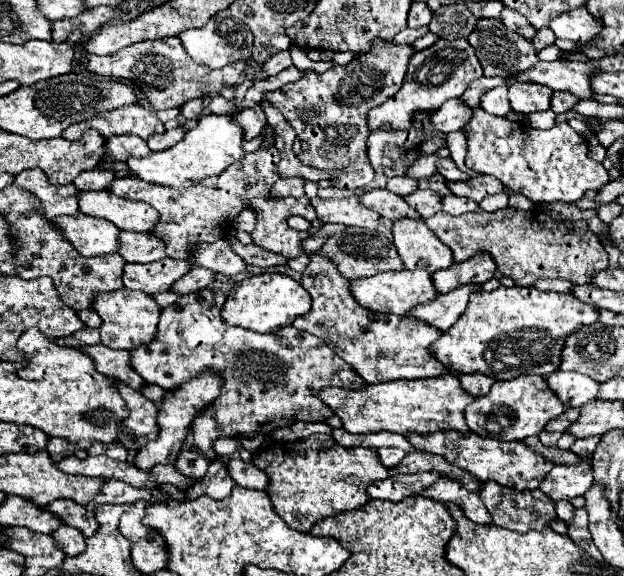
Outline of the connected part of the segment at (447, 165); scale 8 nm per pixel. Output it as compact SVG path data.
M440 158L440 162L438 162L438 172L440 172L446 180L452 180L452 182L456 182L456 180L464 182L464 180L470 178L466 172L458 170L456 164L454 164L454 160L450 160L450 158Z

